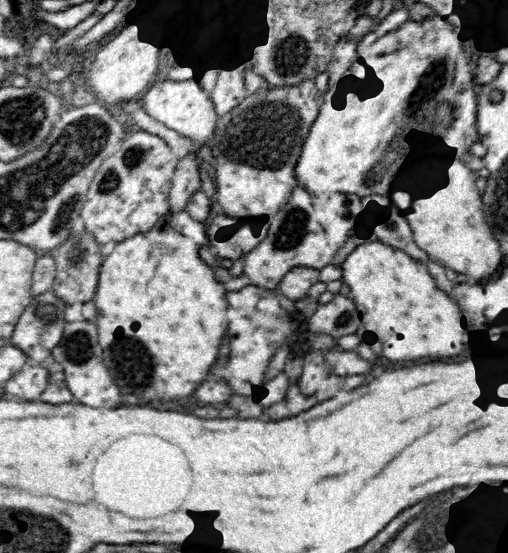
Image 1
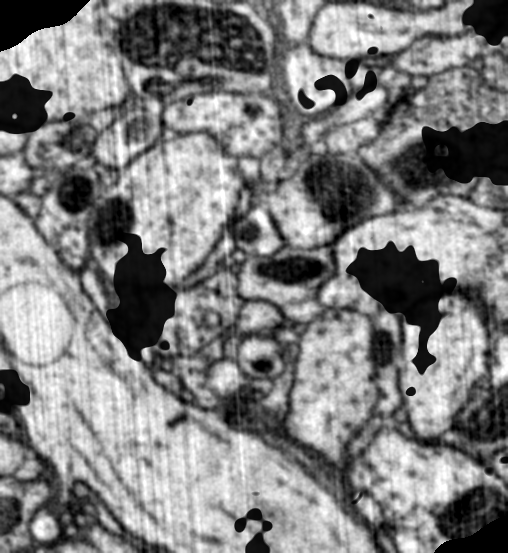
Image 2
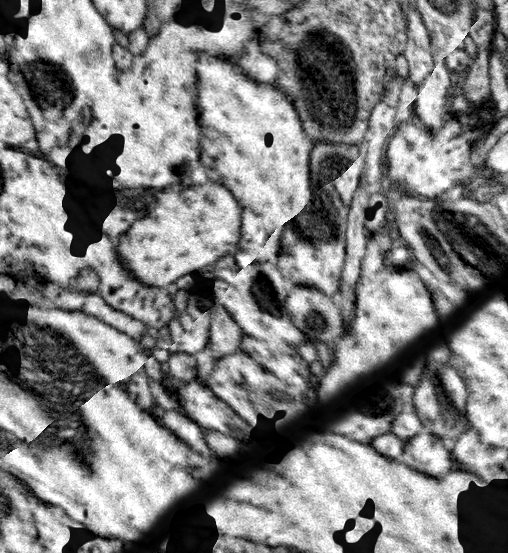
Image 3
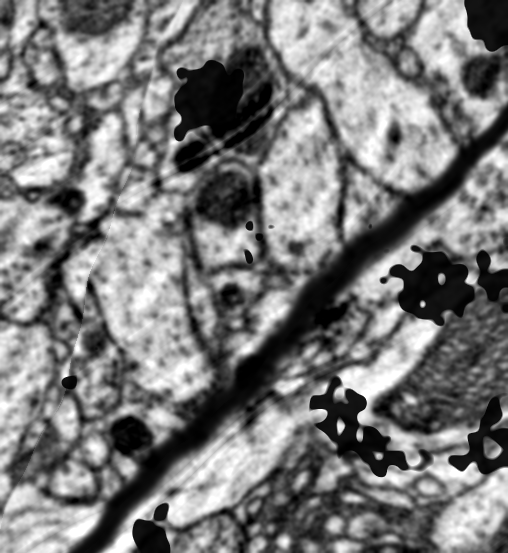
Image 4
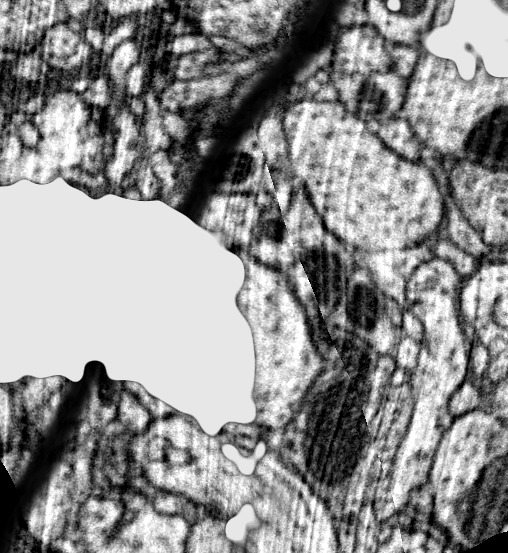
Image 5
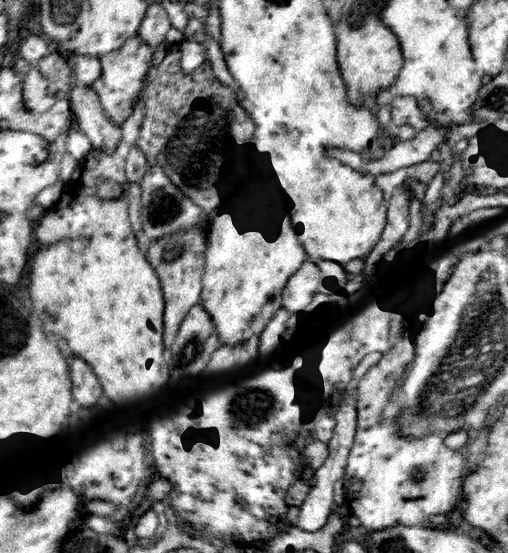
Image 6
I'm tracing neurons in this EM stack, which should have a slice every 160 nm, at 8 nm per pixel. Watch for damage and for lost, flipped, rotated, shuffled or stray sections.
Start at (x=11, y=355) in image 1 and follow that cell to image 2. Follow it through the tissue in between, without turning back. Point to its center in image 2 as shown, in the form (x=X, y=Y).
(x=1, y=140)

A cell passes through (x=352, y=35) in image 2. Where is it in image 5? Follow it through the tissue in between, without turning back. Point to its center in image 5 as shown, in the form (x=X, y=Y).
(x=483, y=493)

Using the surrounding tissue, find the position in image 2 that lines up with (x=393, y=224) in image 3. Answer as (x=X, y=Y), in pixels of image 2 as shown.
(x=265, y=107)

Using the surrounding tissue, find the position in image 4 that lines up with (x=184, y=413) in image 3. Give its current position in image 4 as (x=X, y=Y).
(x=308, y=349)

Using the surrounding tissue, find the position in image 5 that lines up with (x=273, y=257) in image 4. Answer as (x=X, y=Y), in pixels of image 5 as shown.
(x=263, y=306)

